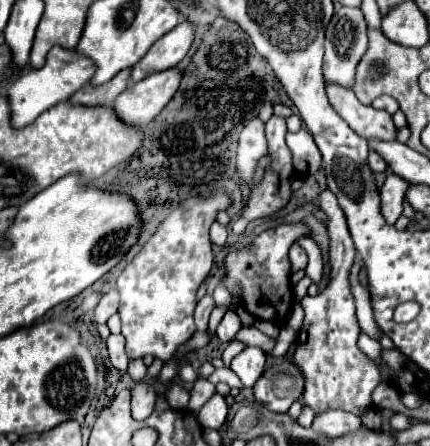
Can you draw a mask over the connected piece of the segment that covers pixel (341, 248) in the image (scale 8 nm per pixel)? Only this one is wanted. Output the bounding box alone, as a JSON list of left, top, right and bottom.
[294,189,380,415]

